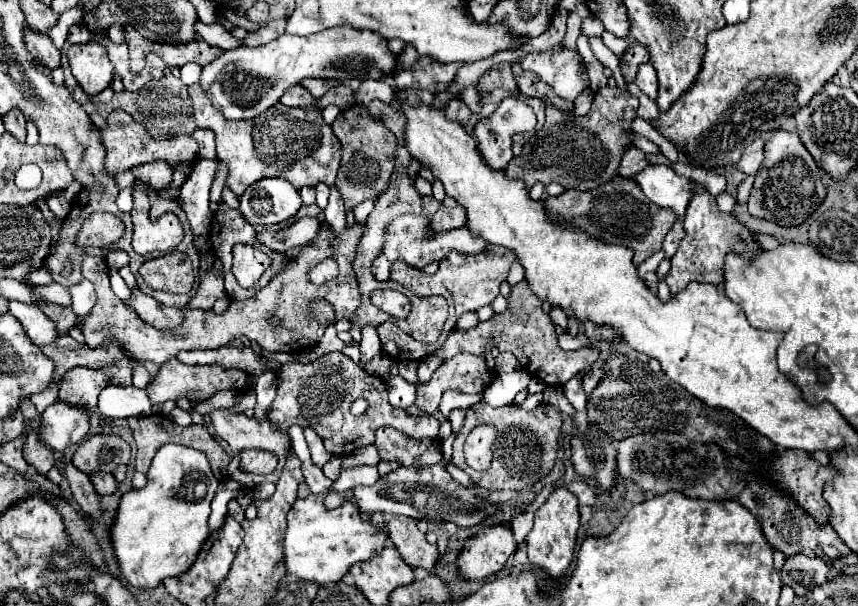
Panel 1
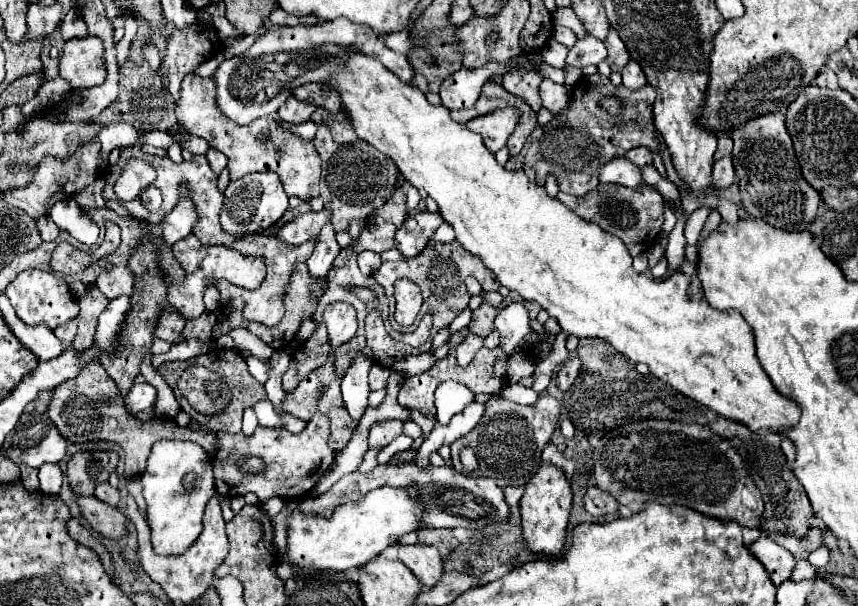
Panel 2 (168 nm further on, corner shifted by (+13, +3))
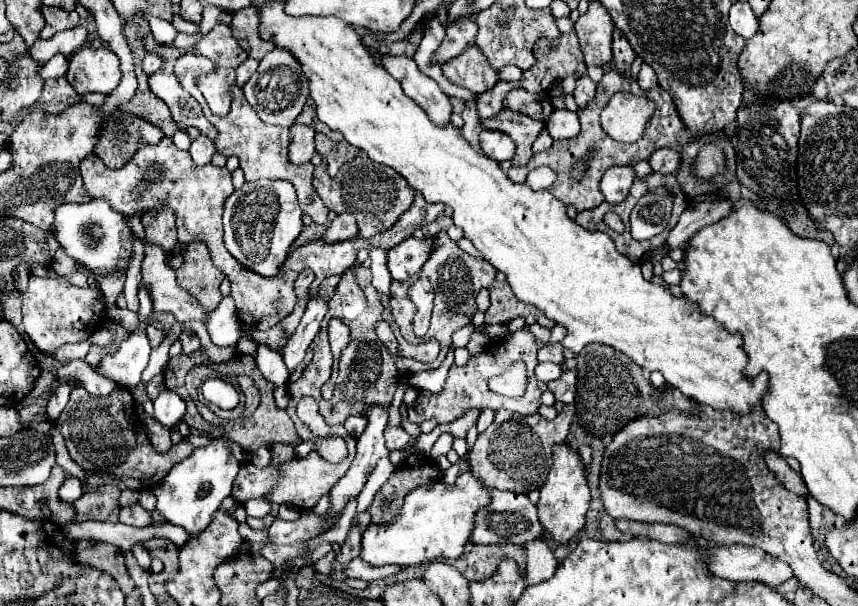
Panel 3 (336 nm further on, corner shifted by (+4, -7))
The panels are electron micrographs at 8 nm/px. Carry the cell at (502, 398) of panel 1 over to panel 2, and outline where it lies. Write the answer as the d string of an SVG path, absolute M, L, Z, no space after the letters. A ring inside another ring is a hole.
M446 380L436 390L436 420L440 424L448 424L454 414L462 412L472 402L474 394L466 386L454 380Z

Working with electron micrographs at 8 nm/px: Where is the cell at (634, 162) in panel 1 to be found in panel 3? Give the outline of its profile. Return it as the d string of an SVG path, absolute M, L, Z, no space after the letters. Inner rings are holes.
M661 148L661 150L655 150L653 156L649 158L649 164L653 168L653 172L661 172L661 174L671 174L679 168L679 152L675 150L667 150L667 148Z

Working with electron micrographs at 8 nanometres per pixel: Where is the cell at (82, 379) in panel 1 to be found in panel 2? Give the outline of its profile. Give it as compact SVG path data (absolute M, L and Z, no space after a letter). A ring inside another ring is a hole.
M92 362L90 366L84 366L76 378L62 382L62 386L58 386L54 390L50 406L48 406L48 414L50 414L50 420L58 426L60 434L70 442L90 442L90 440L118 442L126 452L126 478L134 478L144 472L152 444L162 438L196 442L210 456L216 454L216 450L218 450L218 438L206 430L194 432L190 428L180 428L180 426L176 426L174 420L168 420L168 418L152 418L148 422L142 422L142 420L134 418L132 414L128 414L118 398L116 384L108 378L106 370L96 362ZM104 398L110 398L112 406L102 406Z

